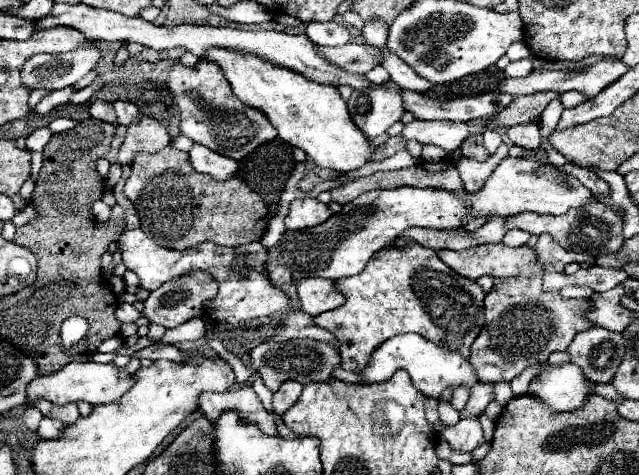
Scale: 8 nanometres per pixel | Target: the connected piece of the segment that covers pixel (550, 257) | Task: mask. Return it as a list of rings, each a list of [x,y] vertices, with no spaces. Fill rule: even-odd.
[[[542,233],[538,237],[536,243],[536,251],[538,257],[544,265],[546,271],[564,271],[564,267],[568,263],[580,263],[580,265],[594,265],[594,257],[588,253],[576,253],[576,251],[568,251],[560,245],[556,245],[556,241],[552,239],[550,233]]]

